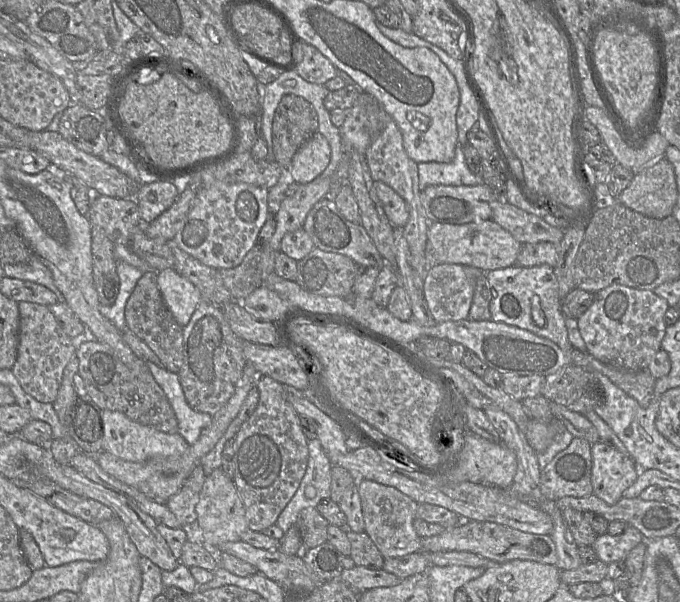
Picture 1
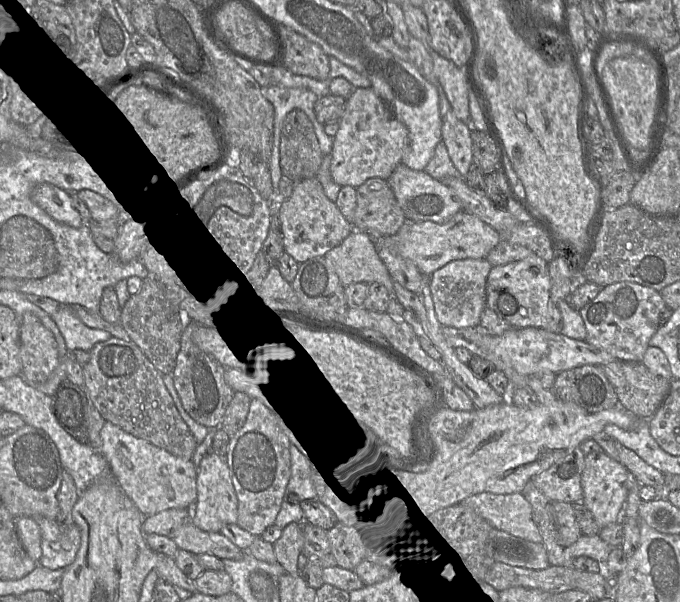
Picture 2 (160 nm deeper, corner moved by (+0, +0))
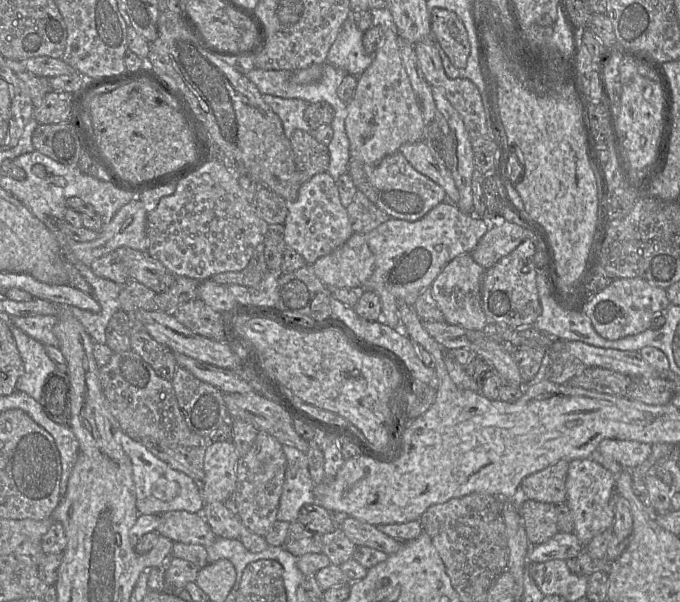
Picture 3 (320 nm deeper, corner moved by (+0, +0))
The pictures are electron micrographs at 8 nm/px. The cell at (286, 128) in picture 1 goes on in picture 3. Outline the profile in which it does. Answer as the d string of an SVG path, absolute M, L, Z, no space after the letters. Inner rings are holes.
M295 130L290 142L301 184L318 173L327 172L330 163L328 146L319 142L312 133Z

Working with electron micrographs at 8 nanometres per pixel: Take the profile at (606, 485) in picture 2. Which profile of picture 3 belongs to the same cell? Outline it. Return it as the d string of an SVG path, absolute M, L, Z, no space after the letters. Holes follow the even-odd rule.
M590 458L572 460L567 473L566 492L566 504L574 519L573 533L584 546L598 534L612 529L615 507L620 494L617 476L611 471Z

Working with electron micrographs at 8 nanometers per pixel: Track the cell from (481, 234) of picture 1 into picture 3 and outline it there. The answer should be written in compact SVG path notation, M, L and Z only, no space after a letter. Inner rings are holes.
M447 197L416 221L390 218L367 234L368 246L375 257L374 271L365 283L365 289L375 292L381 300L380 322L395 328L399 323L400 304L414 305L418 296L436 279L443 268L455 257L470 254L488 228L481 217L461 212L456 204Z

